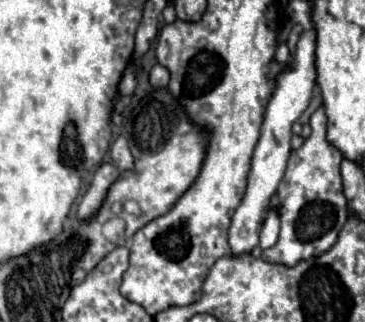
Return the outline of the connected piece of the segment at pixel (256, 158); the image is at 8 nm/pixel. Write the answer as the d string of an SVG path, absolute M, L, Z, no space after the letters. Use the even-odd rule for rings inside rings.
M309 30L309 32L301 34L297 52L293 56L289 70L285 70L277 76L277 88L265 108L265 120L263 120L263 128L261 128L261 138L255 146L247 192L241 200L241 206L233 214L231 228L229 228L229 246L231 246L233 254L251 252L259 244L259 232L261 232L261 226L263 226L267 210L269 210L269 200L275 194L275 190L283 178L283 172L287 168L287 158L291 154L291 136L293 136L291 126L307 108L307 104L311 100L313 84L315 84L315 32Z

